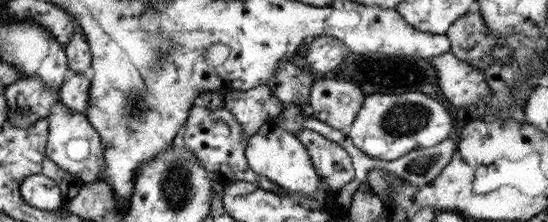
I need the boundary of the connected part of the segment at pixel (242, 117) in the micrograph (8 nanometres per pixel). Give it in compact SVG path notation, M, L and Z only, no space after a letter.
M267 84L248 90L232 90L222 95L224 106L244 129L247 139L265 121L273 120L286 107L270 91Z

